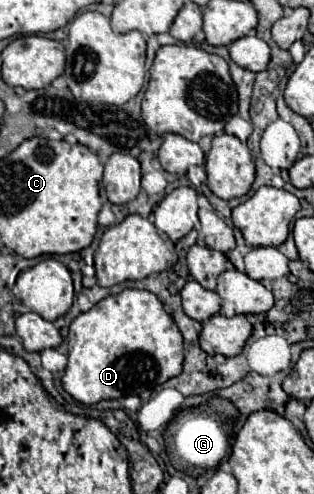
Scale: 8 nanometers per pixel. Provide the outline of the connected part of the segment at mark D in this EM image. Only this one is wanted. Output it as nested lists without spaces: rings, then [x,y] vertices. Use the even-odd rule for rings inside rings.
[[[124,290],[72,320],[64,390],[82,404],[154,390],[183,369],[184,340],[164,304],[148,290]]]

